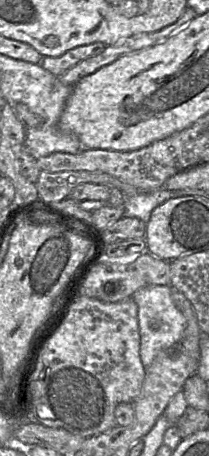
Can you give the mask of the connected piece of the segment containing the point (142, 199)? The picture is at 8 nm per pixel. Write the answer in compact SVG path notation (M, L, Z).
M158 189L137 195L127 195L124 203L123 217L138 218L147 224L152 211L165 201L179 198L179 190Z

